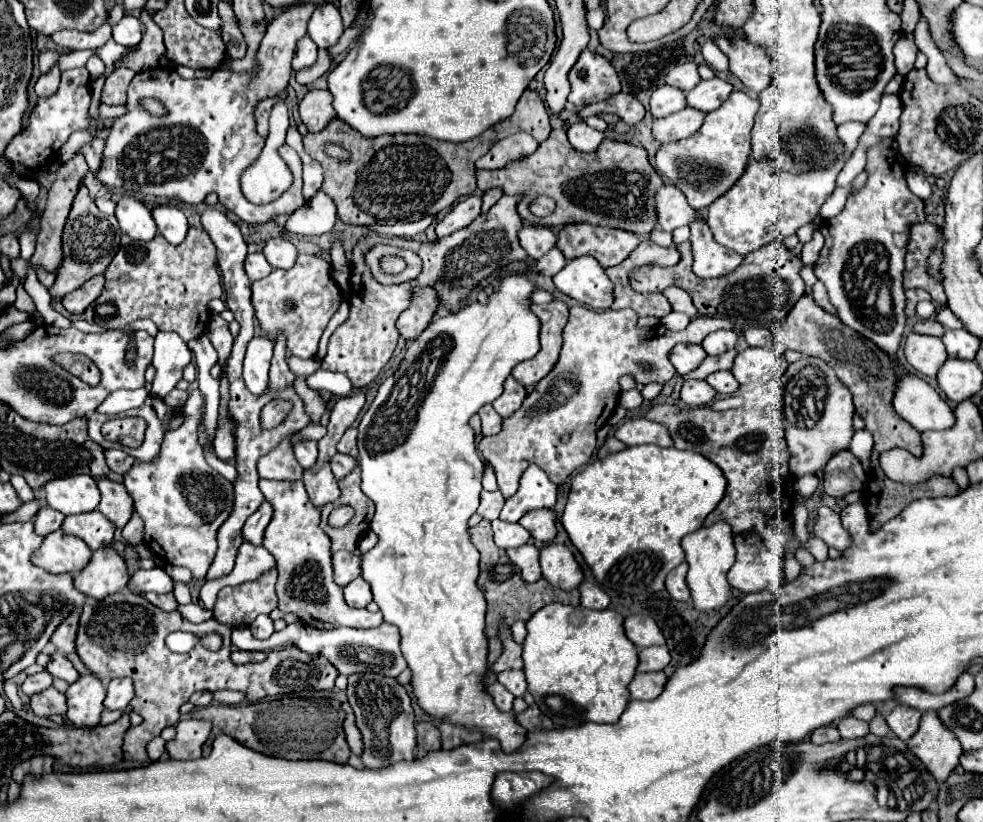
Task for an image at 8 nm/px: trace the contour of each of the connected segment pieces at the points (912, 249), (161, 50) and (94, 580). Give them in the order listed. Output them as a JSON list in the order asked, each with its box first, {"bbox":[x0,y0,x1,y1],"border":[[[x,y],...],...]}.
[{"bbox":[903,222,947,306],"border":[[[923,222],[915,224],[911,228],[911,240],[907,246],[907,258],[905,258],[905,282],[903,286],[909,288],[923,288],[931,294],[933,302],[939,306],[947,304],[947,296],[943,292],[943,284],[935,280],[927,266],[929,266],[929,256],[935,250],[939,242],[939,226],[933,222]]]},{"bbox":[115,10,165,72],"border":[[[141,10],[141,22],[145,24],[145,34],[143,40],[133,48],[127,50],[117,62],[115,68],[131,68],[135,72],[143,70],[153,70],[157,66],[157,60],[161,54],[165,54],[165,44],[163,44],[163,32],[157,28],[153,18],[147,14],[147,10]]]},{"bbox":[73,548,127,600],"border":[[[111,548],[93,552],[91,562],[73,578],[73,586],[93,600],[103,600],[105,596],[125,588],[127,582],[125,560],[121,560],[121,556]]]}]

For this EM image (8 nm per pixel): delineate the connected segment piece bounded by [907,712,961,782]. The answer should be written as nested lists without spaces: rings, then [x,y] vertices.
[[[937,712],[923,714],[921,726],[907,742],[907,748],[923,762],[925,770],[937,782],[945,782],[959,766],[961,744],[953,732],[945,732],[945,728],[941,728]]]

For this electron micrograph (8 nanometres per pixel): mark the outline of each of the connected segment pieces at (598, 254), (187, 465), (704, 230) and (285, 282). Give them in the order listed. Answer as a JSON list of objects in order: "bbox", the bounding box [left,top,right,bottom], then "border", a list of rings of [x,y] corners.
[{"bbox":[557,224,639,268],"border":[[[569,224],[557,234],[557,248],[567,260],[589,254],[603,268],[621,264],[639,244],[639,236],[615,228],[599,228],[591,224]]]},{"bbox":[123,390,233,579],"border":[[[193,390],[183,406],[183,424],[165,434],[157,458],[151,464],[133,464],[131,470],[123,474],[123,486],[131,494],[135,510],[145,522],[145,544],[166,563],[189,568],[195,579],[205,578],[217,550],[217,530],[233,510],[233,484],[207,464],[205,454],[197,444],[197,420],[201,416],[201,402],[201,392]]]},{"bbox":[691,212,743,278],"border":[[[699,212],[699,220],[691,224],[691,246],[693,246],[693,272],[699,278],[721,278],[731,274],[743,260],[741,254],[715,242],[705,214]]]},{"bbox":[253,256,341,358],"border":[[[297,256],[297,262],[293,268],[289,270],[273,270],[269,276],[253,282],[253,308],[255,308],[255,316],[261,324],[261,328],[275,338],[279,332],[287,334],[287,348],[291,350],[293,356],[299,358],[313,358],[317,352],[317,344],[319,338],[327,326],[327,320],[337,312],[339,304],[341,304],[341,294],[337,284],[333,282],[331,274],[329,274],[329,262],[317,256]]]}]

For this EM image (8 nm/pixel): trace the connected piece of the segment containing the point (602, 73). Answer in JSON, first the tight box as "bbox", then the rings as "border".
{"bbox":[569,50,621,106],"border":[[[585,50],[577,64],[569,72],[571,94],[569,102],[575,106],[585,106],[591,102],[607,100],[621,90],[615,68],[601,54]]]}

